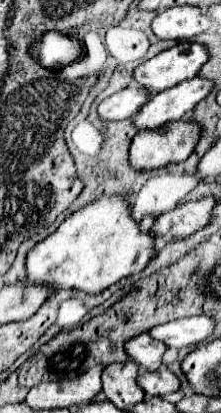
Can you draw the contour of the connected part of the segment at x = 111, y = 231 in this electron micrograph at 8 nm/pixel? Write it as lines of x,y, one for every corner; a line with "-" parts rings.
117,195
115,197
101,197
101,199
85,205
83,209
75,211
73,215
69,215
57,227
55,233
47,235
43,241
35,243
27,251
27,259
25,259
27,277
25,279
29,285
47,285
55,293
61,289
77,289
87,295
99,295
101,291
105,291
113,283
121,281
123,277
139,273
149,263
151,257
155,257
153,237
149,233
139,231
139,223
131,217
131,211
129,211
125,197
117,197

